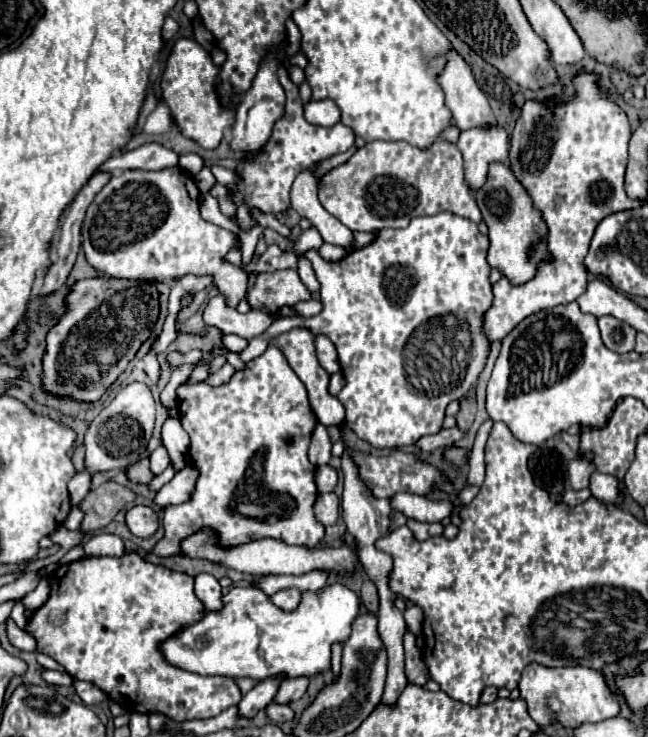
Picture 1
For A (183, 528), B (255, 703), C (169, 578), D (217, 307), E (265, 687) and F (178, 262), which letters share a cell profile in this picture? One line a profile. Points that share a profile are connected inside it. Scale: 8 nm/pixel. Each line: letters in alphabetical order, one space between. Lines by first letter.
A
B E
C
D
F

